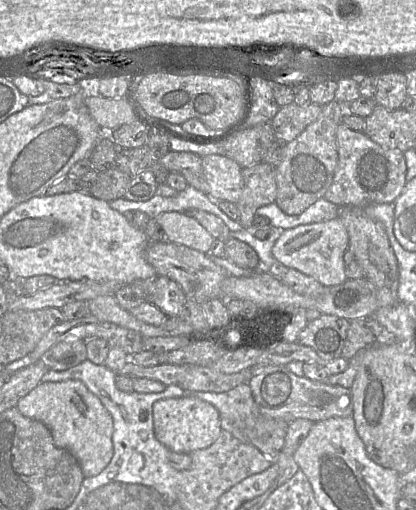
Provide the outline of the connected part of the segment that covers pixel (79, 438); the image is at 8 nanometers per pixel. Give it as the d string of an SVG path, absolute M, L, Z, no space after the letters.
M79 380L60 382L40 382L16 404L16 408L25 417L44 423L51 431L57 447L70 452L80 464L85 478L101 473L113 456L113 419L102 402Z

